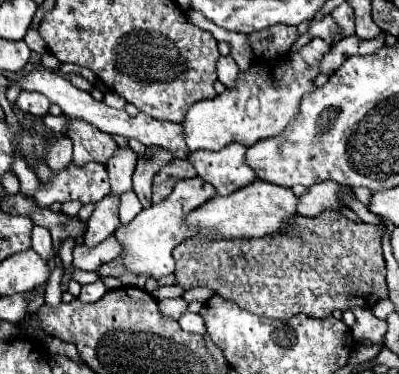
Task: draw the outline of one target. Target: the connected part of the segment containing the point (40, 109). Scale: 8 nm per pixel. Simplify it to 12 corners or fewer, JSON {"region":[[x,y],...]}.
{"region":[[20,92],[16,106],[46,116],[50,102],[38,92]]}

